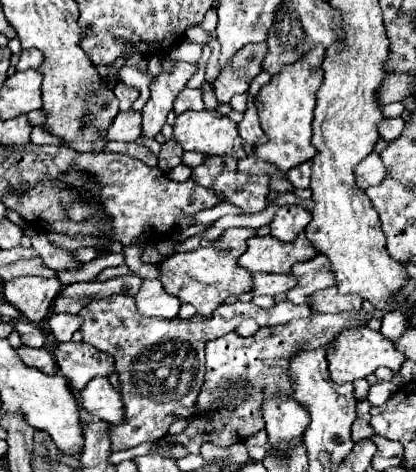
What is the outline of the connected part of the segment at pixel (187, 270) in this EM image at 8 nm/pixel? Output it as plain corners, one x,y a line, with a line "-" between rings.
226,229
218,241
210,247
198,247
186,253
176,253
160,263
160,281
168,293
178,297
182,303
196,307
196,313
206,317
230,295
252,291
252,273
238,265
240,253
246,251
246,239
254,237
254,229

